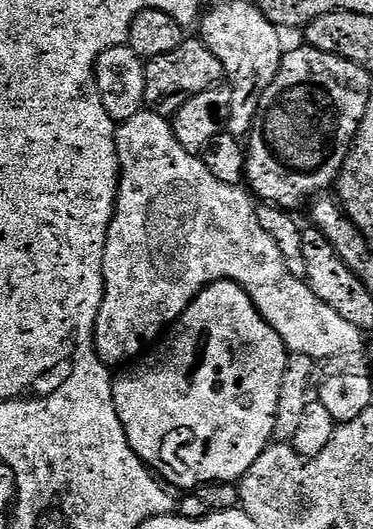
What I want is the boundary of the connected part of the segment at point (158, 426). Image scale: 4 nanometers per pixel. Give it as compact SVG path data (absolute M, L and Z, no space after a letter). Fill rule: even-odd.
M222 282L212 283L198 292L191 305L180 314L180 318L172 324L167 334L159 340L158 346L152 350L149 350L143 357L137 358L131 365L125 366L119 372L121 375L112 379L112 404L124 430L124 436L128 438L128 444L132 446L132 451L144 462L145 467L155 472L169 488L181 487L184 491L192 491L196 487L196 491L205 485L235 484L248 472L250 465L258 461L258 457L270 446L277 432L276 410L282 389L282 373L286 369L289 356L284 342L256 310L252 298L237 283Z

